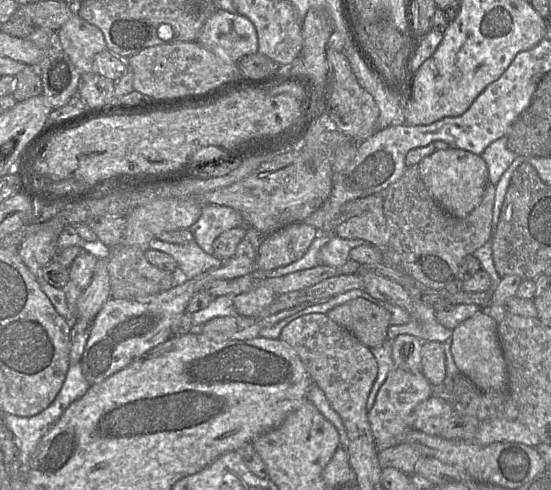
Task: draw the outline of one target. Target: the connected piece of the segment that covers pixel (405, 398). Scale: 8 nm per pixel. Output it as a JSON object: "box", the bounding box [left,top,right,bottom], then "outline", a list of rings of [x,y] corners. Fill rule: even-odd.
{"box":[368,367,434,451],"outline":[[[395,367],[381,385],[373,407],[368,411],[368,420],[374,436],[377,451],[397,446],[403,434],[412,428],[412,414],[415,408],[434,394],[434,388],[420,372]]]}

